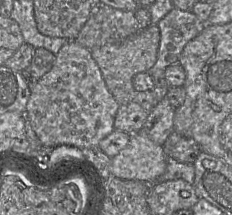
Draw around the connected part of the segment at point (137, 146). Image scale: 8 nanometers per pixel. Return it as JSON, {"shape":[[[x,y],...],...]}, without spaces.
{"shape":[[[141,129],[131,134],[127,146],[111,158],[111,176],[123,180],[136,180],[147,184],[154,184],[158,182],[158,178],[165,172],[166,164],[167,156],[163,146],[155,143]]]}

